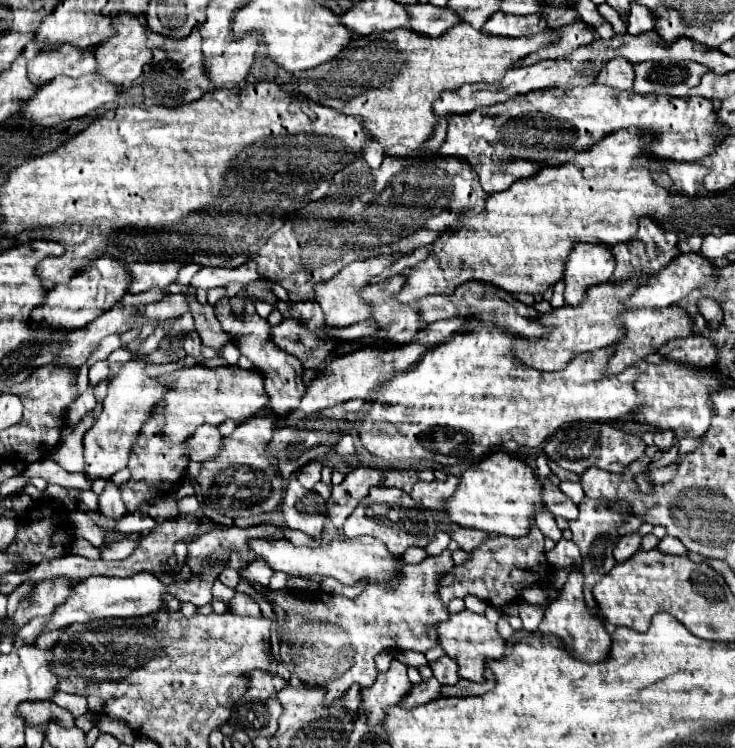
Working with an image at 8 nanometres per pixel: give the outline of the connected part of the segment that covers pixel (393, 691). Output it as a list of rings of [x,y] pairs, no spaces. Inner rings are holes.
[[[402,662],[392,664],[390,670],[378,674],[374,686],[362,688],[362,704],[360,708],[366,712],[368,726],[380,724],[384,718],[384,708],[398,704],[406,690],[410,690],[410,680],[406,674],[406,666]]]

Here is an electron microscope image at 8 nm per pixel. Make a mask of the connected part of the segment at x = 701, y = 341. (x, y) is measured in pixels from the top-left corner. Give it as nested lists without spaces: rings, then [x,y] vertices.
[[[688,336],[688,338],[674,338],[666,342],[666,346],[658,348],[658,354],[662,354],[666,360],[690,364],[696,368],[714,366],[718,358],[718,350],[712,342],[708,342],[702,336]]]

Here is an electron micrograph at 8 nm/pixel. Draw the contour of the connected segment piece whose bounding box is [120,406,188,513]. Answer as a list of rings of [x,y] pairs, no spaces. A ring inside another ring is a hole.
[[[158,406],[156,414],[150,416],[150,420],[140,428],[138,438],[132,444],[132,454],[128,460],[128,468],[130,468],[132,476],[127,483],[120,486],[124,505],[131,513],[135,512],[142,502],[150,501],[156,497],[160,486],[154,486],[154,484],[163,485],[178,482],[186,472],[188,458],[184,456],[184,444],[162,442],[160,428],[162,428],[162,406]]]

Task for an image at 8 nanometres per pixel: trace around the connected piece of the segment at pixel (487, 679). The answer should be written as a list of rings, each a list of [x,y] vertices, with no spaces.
[[[490,670],[484,672],[484,682],[470,682],[470,680],[458,680],[454,686],[442,686],[440,696],[472,696],[472,694],[484,694],[490,688],[494,688],[494,680]]]

